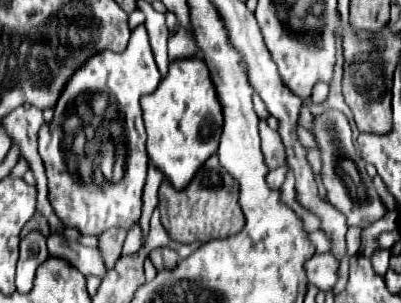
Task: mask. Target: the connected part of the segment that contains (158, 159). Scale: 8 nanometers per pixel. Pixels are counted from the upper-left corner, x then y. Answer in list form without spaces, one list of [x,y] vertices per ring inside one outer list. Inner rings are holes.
[[[199,57],[171,61],[169,71],[159,83],[159,87],[151,95],[141,97],[141,107],[143,107],[143,121],[147,127],[147,153],[151,163],[159,171],[163,171],[163,175],[171,181],[175,189],[187,187],[187,183],[193,179],[197,169],[217,151],[219,137],[223,131],[223,107],[217,97],[215,83],[211,79],[211,73],[205,61]]]

